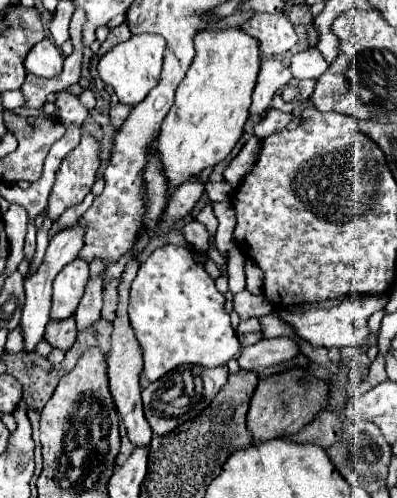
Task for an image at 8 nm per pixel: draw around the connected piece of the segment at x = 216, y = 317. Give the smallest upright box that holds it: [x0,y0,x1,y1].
[129,245,239,381]

